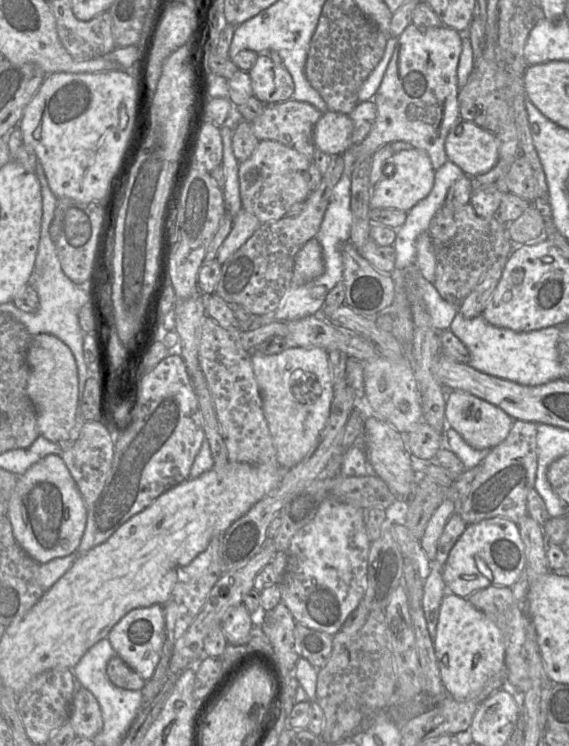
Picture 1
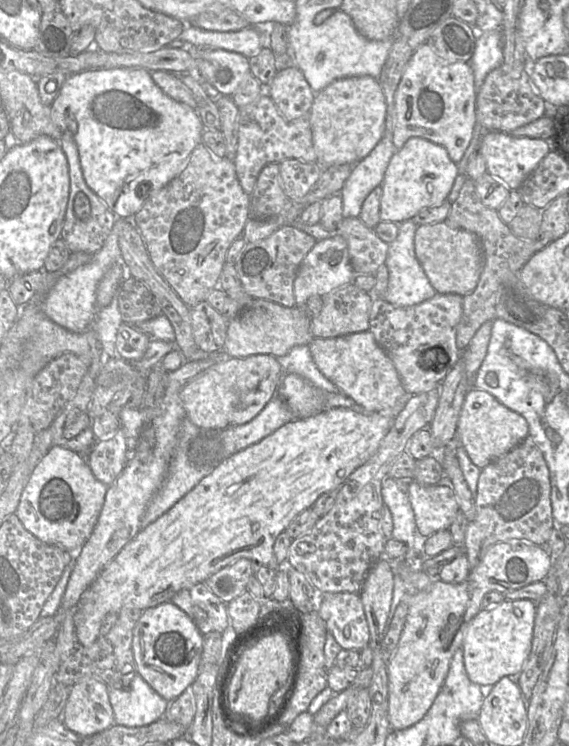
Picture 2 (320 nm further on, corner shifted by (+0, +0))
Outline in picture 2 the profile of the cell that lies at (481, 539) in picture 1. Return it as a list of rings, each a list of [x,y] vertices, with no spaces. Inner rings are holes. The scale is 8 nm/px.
[[[519,539],[505,540],[490,546],[462,583],[435,580],[427,589],[412,596],[397,648],[387,665],[388,720],[391,730],[407,729],[427,714],[448,674],[454,653],[462,648],[470,621],[482,609],[484,595],[490,591],[506,594],[544,581],[551,567],[547,547]]]

